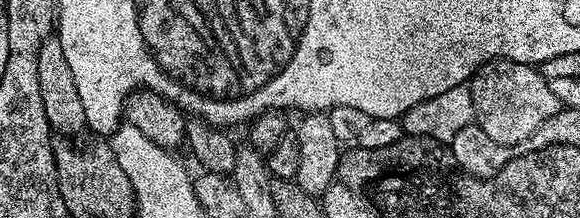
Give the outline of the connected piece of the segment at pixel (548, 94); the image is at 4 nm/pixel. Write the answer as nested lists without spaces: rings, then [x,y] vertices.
[[[495,59],[484,63],[484,67],[474,70],[474,76],[468,84],[476,124],[484,131],[484,135],[488,135],[488,139],[501,145],[515,145],[528,139],[528,135],[532,135],[563,108],[541,72],[535,66],[519,61]]]

